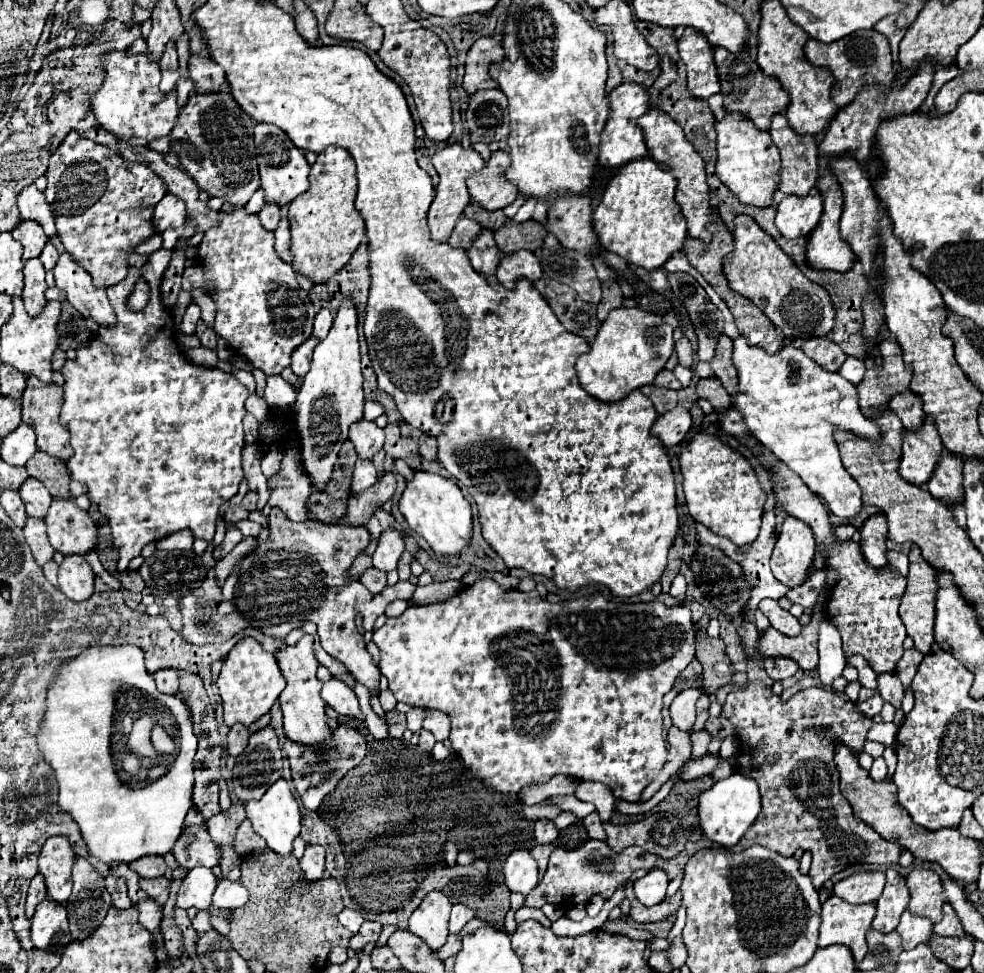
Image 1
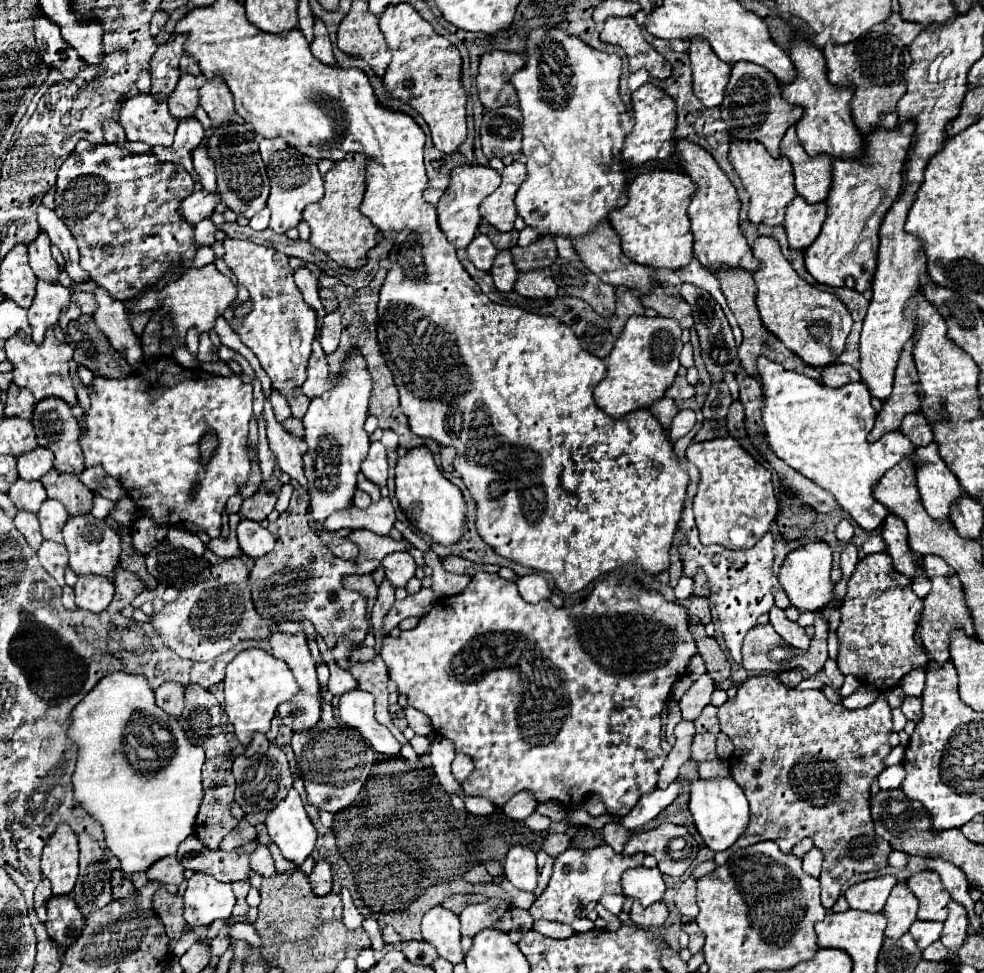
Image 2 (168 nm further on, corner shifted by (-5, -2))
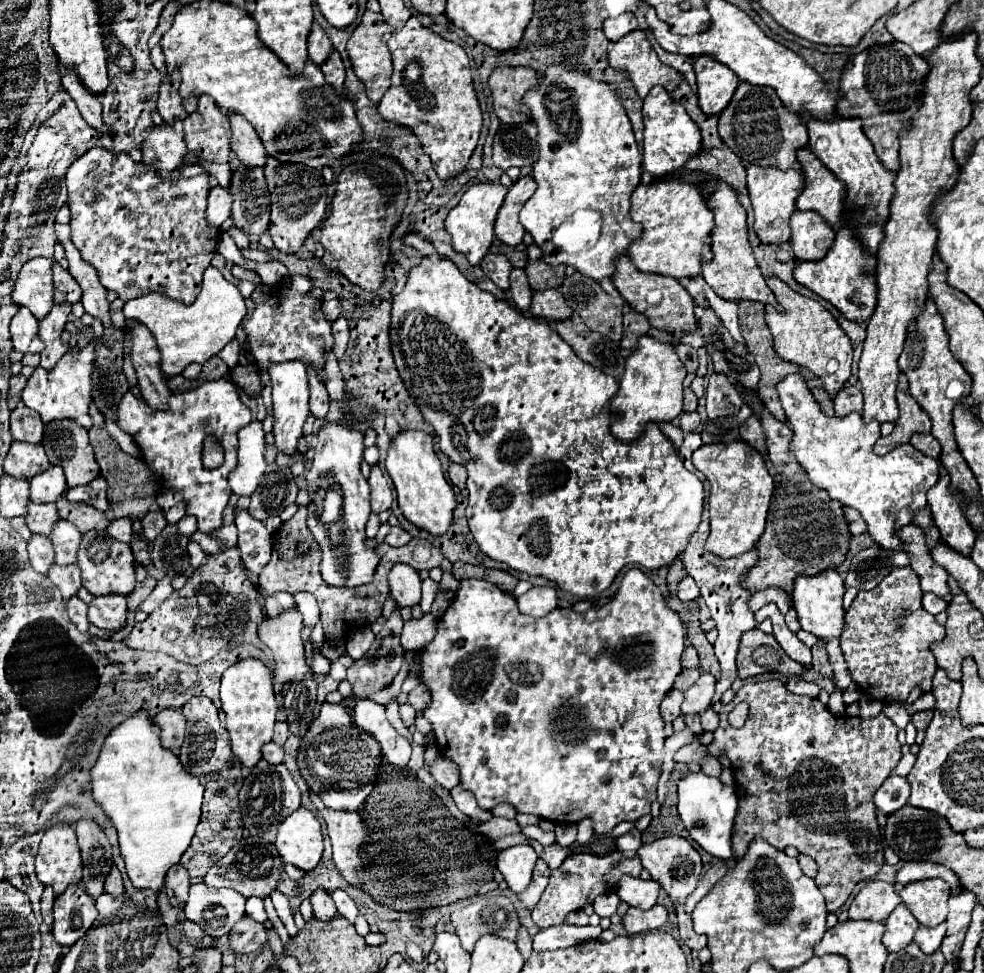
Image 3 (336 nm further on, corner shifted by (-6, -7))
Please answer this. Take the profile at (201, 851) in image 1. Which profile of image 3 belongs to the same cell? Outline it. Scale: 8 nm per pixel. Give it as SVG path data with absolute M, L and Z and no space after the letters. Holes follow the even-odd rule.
M255 836L245 838L239 844L235 844L227 852L227 856L221 862L217 862L203 878L207 886L213 886L213 888L227 886L227 888L237 890L245 898L251 898L251 896L267 898L271 896L273 890L277 890L281 880L283 880L283 860L279 858L275 844L263 842L261 838L255 838Z

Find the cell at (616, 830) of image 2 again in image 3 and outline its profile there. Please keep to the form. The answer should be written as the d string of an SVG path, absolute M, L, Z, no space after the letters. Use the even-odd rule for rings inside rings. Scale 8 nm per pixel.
M635 828L631 830L629 834L617 838L617 850L625 856L625 858L635 858L637 856L637 850L641 848L641 832Z

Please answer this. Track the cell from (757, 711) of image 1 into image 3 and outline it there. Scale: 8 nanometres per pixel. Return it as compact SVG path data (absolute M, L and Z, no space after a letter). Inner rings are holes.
M777 678L749 682L735 698L721 708L719 728L713 732L713 742L707 752L715 758L727 756L733 764L733 774L739 794L739 810L735 818L733 850L737 860L745 854L747 846L755 836L765 838L775 848L783 850L795 846L801 854L811 856L817 862L815 884L825 896L827 910L837 912L847 898L853 894L855 884L869 880L883 866L883 846L879 824L875 816L873 794L891 774L901 760L901 744L897 742L897 726L885 716L875 718L851 718L847 714L831 714L817 698L791 694L785 684ZM735 704L749 704L749 718L743 728L731 728L727 714Z

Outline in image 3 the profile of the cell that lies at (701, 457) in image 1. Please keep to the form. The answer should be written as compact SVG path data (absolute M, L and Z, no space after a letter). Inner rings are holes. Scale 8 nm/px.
M743 440L729 444L705 444L693 452L693 464L711 484L711 534L705 542L705 550L721 558L733 558L753 550L755 542L765 530L767 510L773 494L773 478L767 472L761 454Z

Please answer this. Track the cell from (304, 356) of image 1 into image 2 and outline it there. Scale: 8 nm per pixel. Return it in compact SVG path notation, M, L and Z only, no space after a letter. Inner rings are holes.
M316 339L312 345L310 361L308 361L308 379L302 385L304 395L316 397L318 393L324 393L326 381L328 381L328 361L326 361L326 353L324 353L320 341Z

